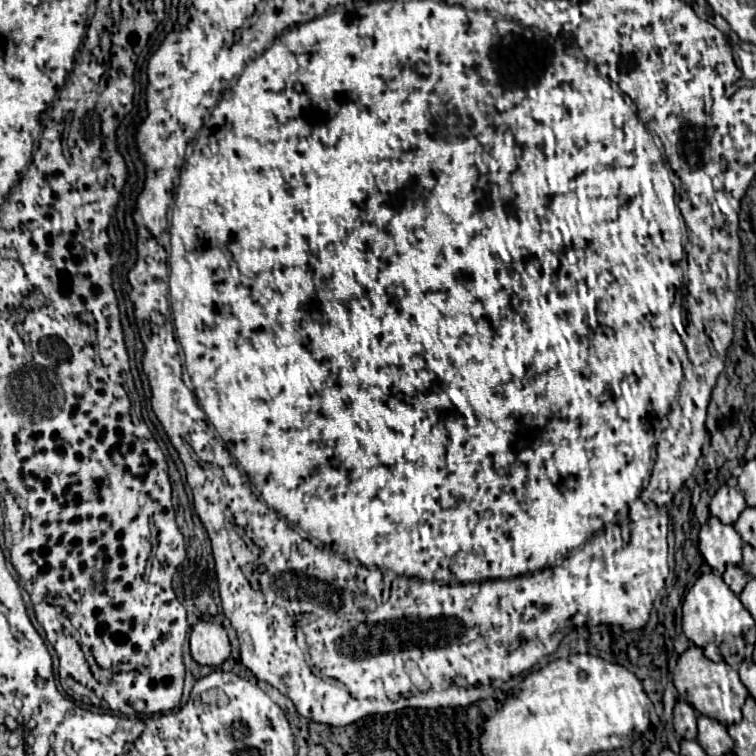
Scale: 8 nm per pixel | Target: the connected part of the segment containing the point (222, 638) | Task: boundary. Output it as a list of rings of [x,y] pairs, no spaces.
[[[200,620],[190,632],[190,652],[198,664],[220,666],[230,656],[230,640],[220,624]]]

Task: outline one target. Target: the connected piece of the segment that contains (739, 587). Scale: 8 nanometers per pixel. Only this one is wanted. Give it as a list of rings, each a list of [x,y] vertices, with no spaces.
[[[730,566],[730,568],[726,568],[726,572],[724,572],[722,578],[726,580],[728,588],[730,588],[732,592],[738,592],[738,594],[740,594],[740,592],[744,590],[744,586],[748,584],[748,576],[746,576],[746,572],[742,572],[740,566]]]

